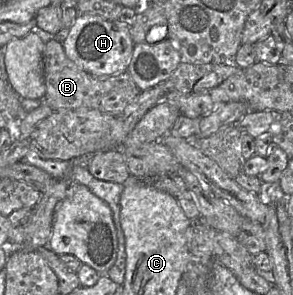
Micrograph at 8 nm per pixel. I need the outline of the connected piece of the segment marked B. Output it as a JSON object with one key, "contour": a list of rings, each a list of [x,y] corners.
{"contour":[[[54,38],[45,44],[43,51],[43,75],[46,86],[43,102],[53,111],[63,109],[95,109],[114,117],[121,115],[140,94],[139,88],[126,71],[113,76],[93,76],[67,58],[63,43]]]}

